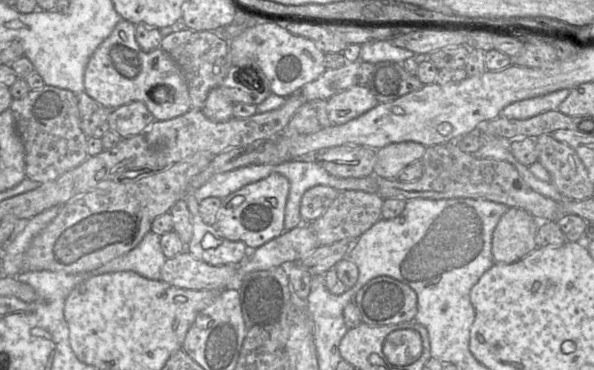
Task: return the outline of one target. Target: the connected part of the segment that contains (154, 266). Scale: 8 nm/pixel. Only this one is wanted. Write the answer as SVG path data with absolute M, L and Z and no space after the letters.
M150 231L130 252L89 271L90 277L105 273L134 271L147 279L160 280L161 268L166 259L161 250L160 236Z

